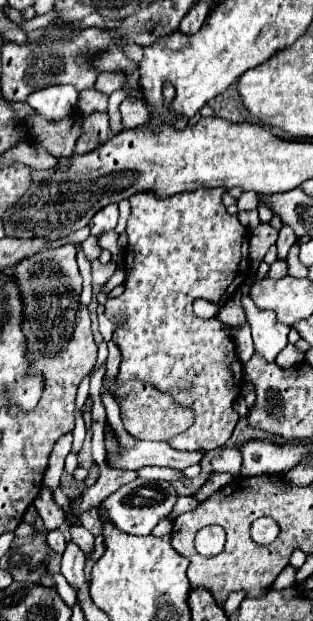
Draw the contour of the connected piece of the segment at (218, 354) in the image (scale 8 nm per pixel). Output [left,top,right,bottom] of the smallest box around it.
[105,189,249,451]

